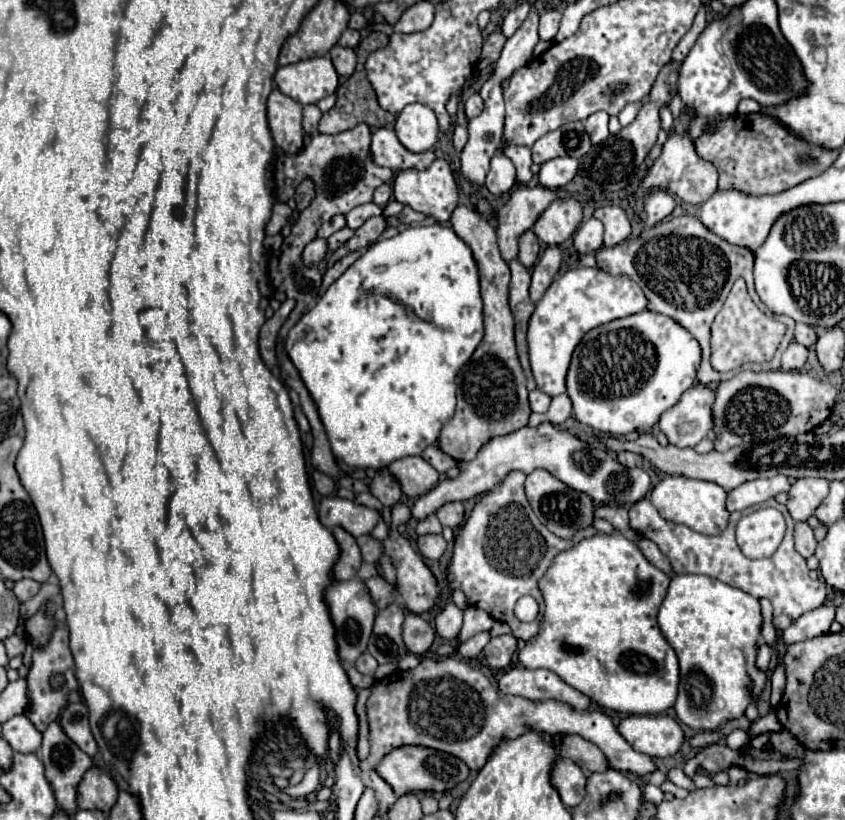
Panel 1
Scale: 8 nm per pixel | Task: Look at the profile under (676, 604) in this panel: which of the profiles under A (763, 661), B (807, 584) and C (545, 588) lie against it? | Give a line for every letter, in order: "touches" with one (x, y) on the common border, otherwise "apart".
A: touches (756, 658)
B: touches (720, 580)
C: touches (667, 640)

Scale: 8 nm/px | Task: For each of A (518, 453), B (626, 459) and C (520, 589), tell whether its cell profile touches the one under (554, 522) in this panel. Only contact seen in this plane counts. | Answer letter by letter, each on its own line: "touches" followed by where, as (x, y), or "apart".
A: touches (564, 483)
B: apart
C: touches (541, 521)

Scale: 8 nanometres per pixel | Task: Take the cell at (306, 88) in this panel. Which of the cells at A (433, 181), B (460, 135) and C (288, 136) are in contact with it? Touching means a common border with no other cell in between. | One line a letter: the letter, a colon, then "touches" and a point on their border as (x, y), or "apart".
A: apart
B: apart
C: touches (288, 96)

